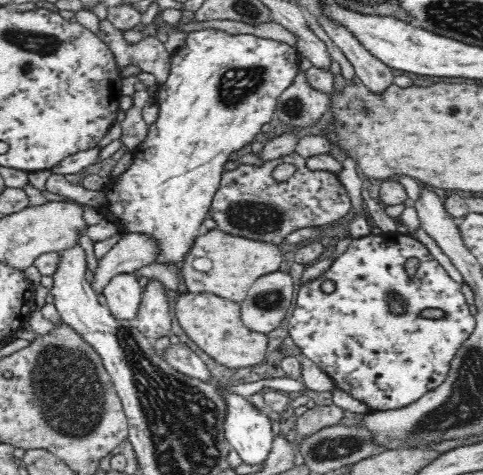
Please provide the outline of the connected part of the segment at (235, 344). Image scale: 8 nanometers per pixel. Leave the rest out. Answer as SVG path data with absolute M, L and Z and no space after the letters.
M180 292L174 314L184 332L216 362L228 368L254 366L267 358L268 335L250 330L241 319L241 303L211 292Z

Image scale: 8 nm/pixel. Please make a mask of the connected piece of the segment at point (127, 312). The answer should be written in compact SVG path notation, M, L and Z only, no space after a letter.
M132 273L118 274L103 288L108 308L116 318L135 321L142 300L142 288Z

